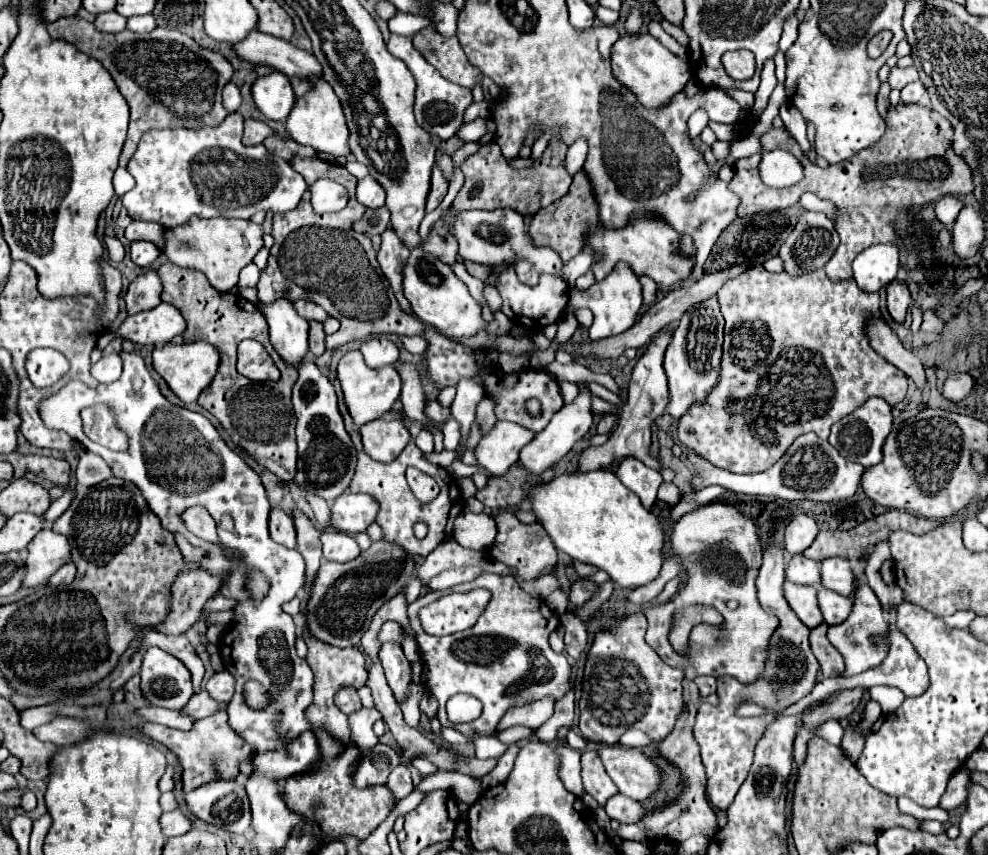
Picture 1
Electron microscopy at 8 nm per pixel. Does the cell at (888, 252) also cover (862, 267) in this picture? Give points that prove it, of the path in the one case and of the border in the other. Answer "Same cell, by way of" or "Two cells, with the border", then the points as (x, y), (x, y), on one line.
Same cell, by way of (870, 268)

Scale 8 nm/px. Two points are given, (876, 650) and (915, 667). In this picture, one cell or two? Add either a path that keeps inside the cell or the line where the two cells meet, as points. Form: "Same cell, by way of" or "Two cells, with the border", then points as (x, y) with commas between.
Two cells, with the border (842, 675), (843, 677), (851, 677), (862, 674), (883, 663), (883, 660), (885, 660), (889, 653), (888, 622), (885, 614)

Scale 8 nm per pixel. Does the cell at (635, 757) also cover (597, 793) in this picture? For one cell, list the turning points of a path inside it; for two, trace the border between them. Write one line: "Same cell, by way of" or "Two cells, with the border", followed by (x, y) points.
Two cells, with the border (597, 746), (603, 766), (605, 767), (607, 774), (611, 777), (611, 780), (613, 780), (613, 782), (616, 784), (616, 787), (619, 789), (619, 793)

